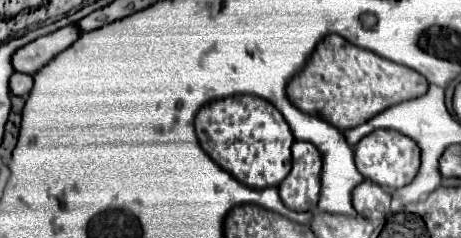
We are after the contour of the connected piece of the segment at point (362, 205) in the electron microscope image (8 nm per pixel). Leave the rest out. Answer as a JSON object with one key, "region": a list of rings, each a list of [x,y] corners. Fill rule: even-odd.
{"region":[[[365,180],[353,190],[353,208],[363,218],[383,220],[389,214],[389,204],[391,194],[375,182]]]}

